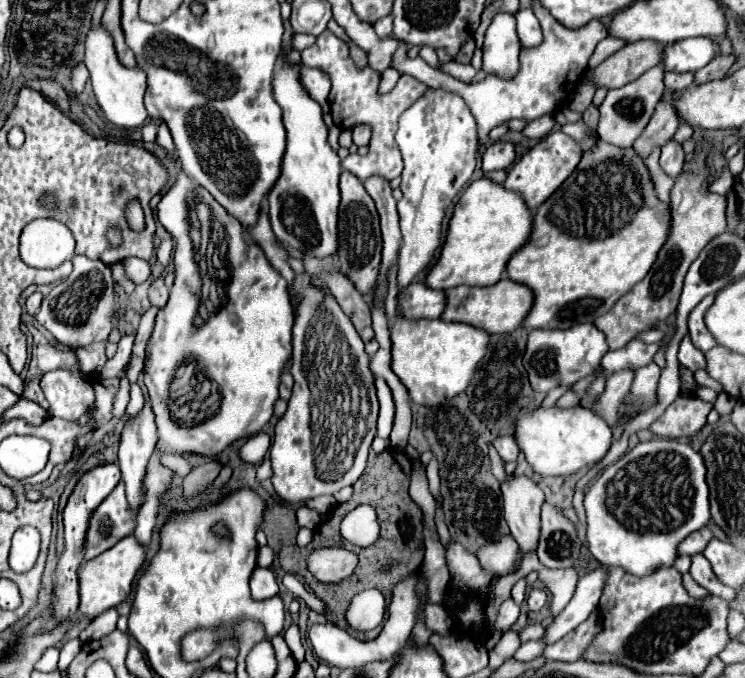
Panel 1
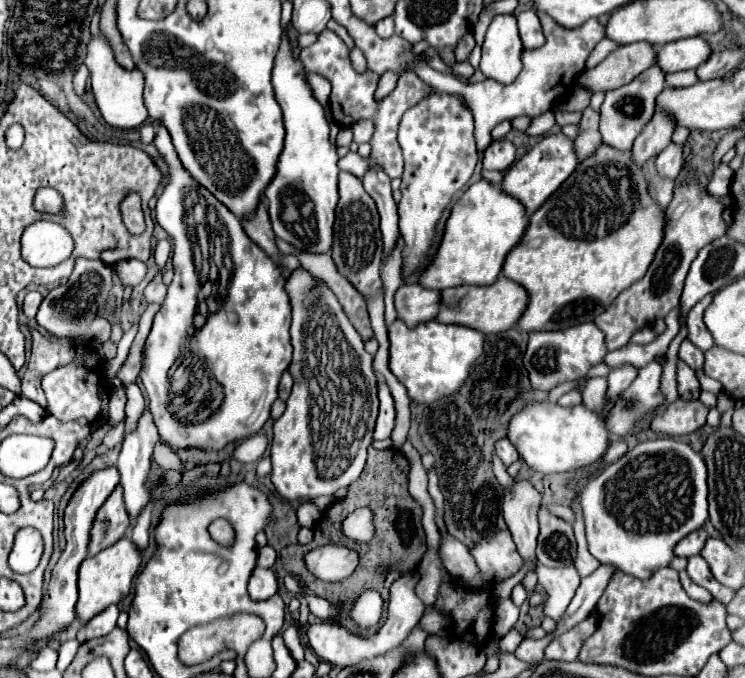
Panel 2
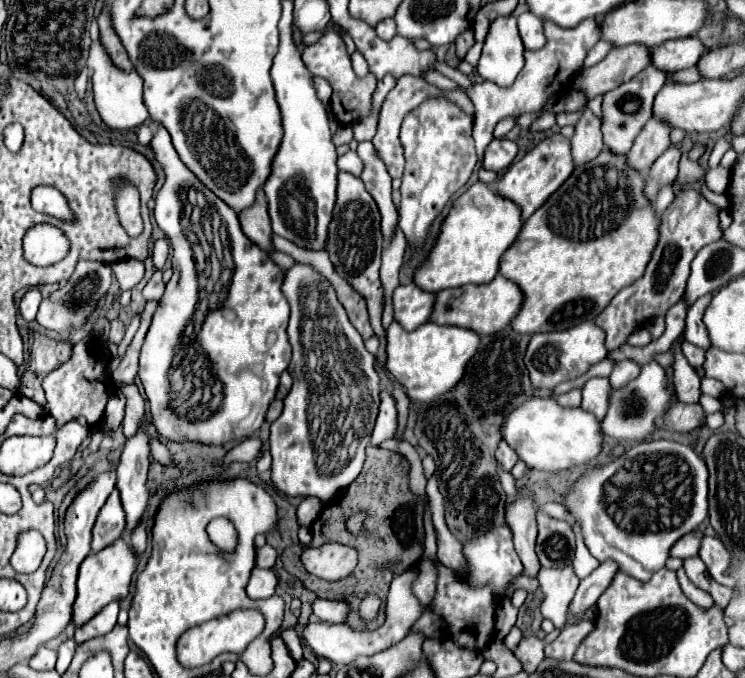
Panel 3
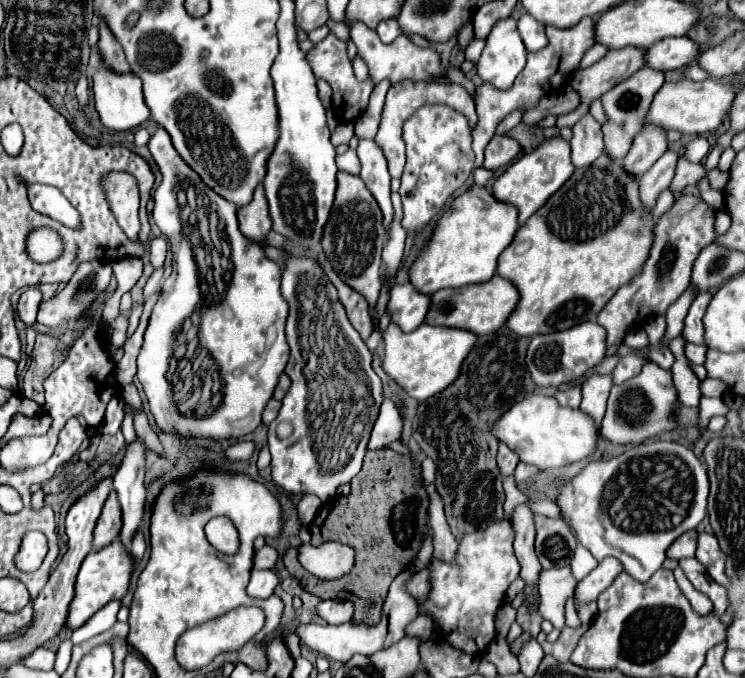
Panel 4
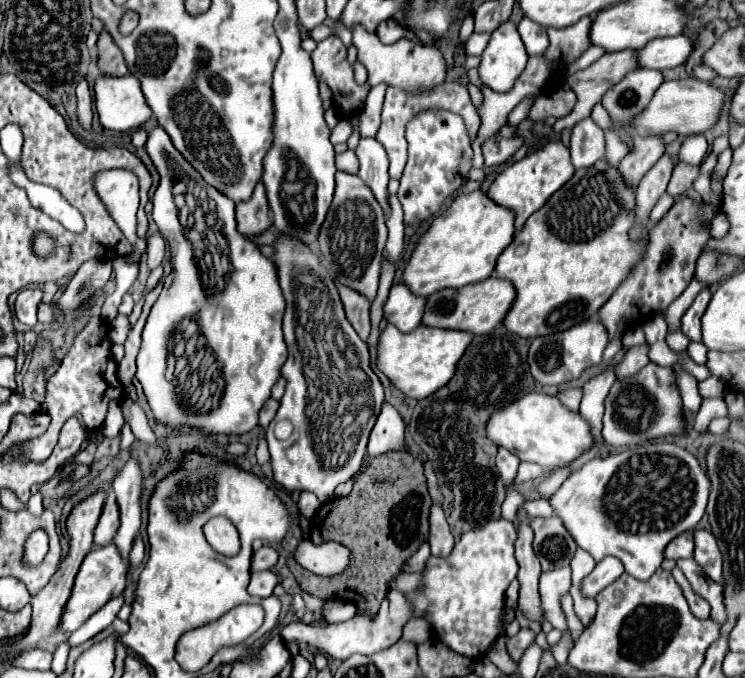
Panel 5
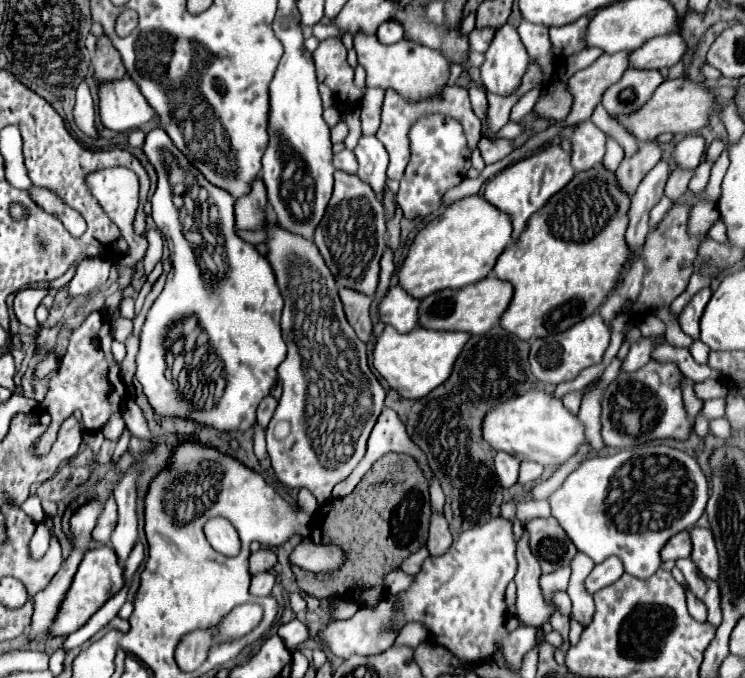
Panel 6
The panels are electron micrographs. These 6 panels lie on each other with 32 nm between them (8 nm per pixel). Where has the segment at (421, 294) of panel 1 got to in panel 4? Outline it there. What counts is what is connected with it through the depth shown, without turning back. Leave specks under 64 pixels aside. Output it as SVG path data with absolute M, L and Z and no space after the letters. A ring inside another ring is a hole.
M396 284L390 290L390 300L388 300L388 314L390 320L400 326L402 332L412 332L416 330L428 312L430 298L416 292L410 284Z

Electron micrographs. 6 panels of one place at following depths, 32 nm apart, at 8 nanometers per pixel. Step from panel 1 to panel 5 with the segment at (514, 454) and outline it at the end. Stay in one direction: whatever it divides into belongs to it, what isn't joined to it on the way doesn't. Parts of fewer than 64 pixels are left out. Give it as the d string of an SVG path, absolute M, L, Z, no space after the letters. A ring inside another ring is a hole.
M504 448L498 450L496 468L498 468L498 474L500 474L500 478L502 478L502 482L504 482L506 486L514 484L514 478L516 478L516 472L518 472L518 464L520 464L518 456L514 456L512 452L508 452L508 450L504 450Z

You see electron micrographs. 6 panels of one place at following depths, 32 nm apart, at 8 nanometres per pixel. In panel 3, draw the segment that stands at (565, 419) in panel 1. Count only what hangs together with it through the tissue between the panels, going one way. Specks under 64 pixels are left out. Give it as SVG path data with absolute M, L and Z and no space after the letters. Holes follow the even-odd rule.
M532 396L526 404L520 404L516 412L510 412L500 426L502 440L518 454L526 466L540 472L558 472L570 466L578 466L596 458L602 450L600 422L582 408L562 408L554 398Z

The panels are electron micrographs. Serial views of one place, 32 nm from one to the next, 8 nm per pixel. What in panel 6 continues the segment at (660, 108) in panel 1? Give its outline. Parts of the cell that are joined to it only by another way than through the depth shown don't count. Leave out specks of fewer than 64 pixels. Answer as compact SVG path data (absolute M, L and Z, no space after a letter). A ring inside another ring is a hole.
M656 140L650 142L640 142L640 152L632 158L622 160L620 168L614 172L620 190L628 192L628 196L632 196L640 184L640 180L658 164L660 160L660 148L656 144Z

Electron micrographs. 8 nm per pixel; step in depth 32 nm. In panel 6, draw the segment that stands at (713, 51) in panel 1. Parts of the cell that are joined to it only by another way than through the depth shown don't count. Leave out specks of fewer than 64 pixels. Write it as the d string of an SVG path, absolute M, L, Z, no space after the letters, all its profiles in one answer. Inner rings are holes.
M672 34L672 36L656 36L652 40L646 40L646 44L642 44L640 48L636 48L636 52L628 54L628 62L630 68L670 68L676 62L682 60L682 56L686 54L686 42L680 34Z

